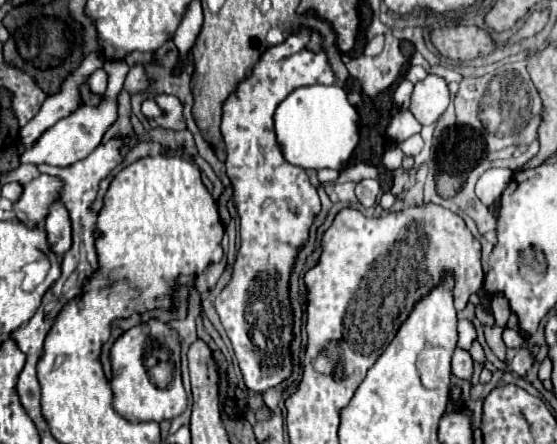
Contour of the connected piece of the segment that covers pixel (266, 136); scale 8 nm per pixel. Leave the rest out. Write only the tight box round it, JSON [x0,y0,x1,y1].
[215,31,335,395]

